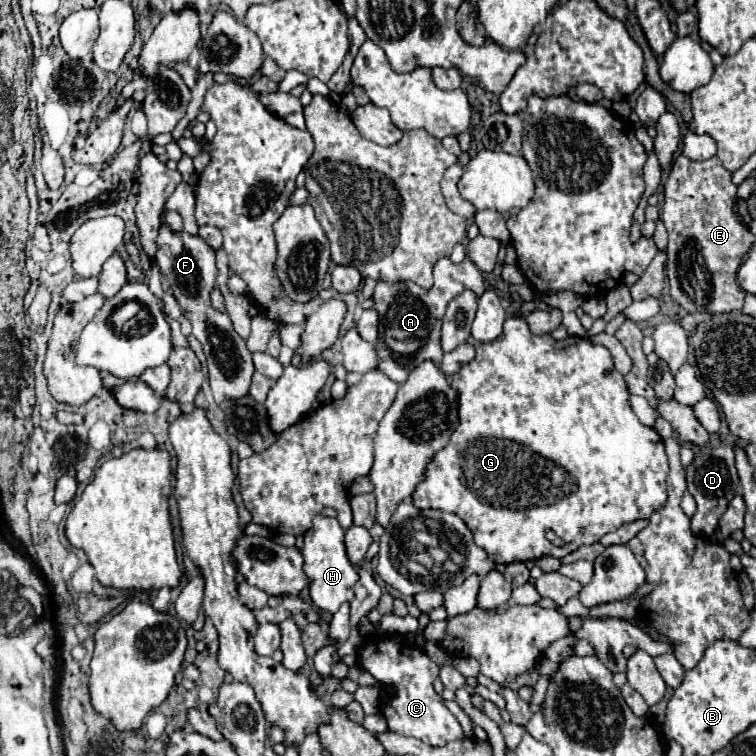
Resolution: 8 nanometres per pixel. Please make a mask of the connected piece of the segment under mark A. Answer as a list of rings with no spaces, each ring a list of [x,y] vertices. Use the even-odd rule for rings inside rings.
[[[442,258],[433,268],[434,285],[427,291],[417,287],[413,281],[385,283],[379,281],[375,287],[375,311],[379,313],[379,339],[375,341],[377,355],[381,359],[379,369],[393,381],[403,383],[407,375],[425,359],[441,363],[441,319],[445,315],[447,303],[459,295],[463,289],[473,289],[477,295],[485,291],[483,277],[473,261],[465,259],[459,265],[453,265],[449,258]]]

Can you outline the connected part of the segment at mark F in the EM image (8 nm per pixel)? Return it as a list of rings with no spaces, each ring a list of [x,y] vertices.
[[[161,223],[155,261],[161,267],[161,273],[165,273],[173,289],[173,295],[181,303],[183,311],[191,317],[193,335],[203,345],[203,351],[207,355],[207,371],[209,371],[209,383],[211,383],[215,403],[221,403],[225,399],[237,401],[245,397],[249,393],[249,385],[253,377],[251,353],[245,347],[245,341],[235,333],[233,323],[229,321],[229,315],[215,311],[209,301],[209,295],[215,287],[215,277],[217,277],[215,251],[209,249],[209,245],[205,245],[205,241],[201,241],[199,235],[189,235],[187,231],[173,231],[169,223]]]

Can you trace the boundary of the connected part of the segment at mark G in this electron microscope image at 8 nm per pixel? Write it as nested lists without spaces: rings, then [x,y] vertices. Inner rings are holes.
[[[511,317],[505,321],[503,335],[497,337],[491,343],[475,343],[477,355],[473,361],[465,363],[453,377],[451,385],[459,393],[459,427],[453,431],[449,445],[439,451],[433,461],[429,463],[425,471],[425,481],[421,481],[413,493],[413,503],[417,509],[441,509],[447,513],[455,513],[465,521],[465,525],[471,529],[475,543],[487,551],[489,557],[493,557],[495,563],[515,563],[515,561],[531,561],[545,555],[551,557],[565,557],[567,553],[579,549],[581,545],[593,545],[597,543],[605,533],[611,533],[613,529],[619,529],[625,523],[633,523],[639,519],[649,519],[657,509],[665,505],[667,489],[665,479],[669,473],[665,445],[661,435],[653,427],[647,427],[639,423],[635,417],[631,405],[629,405],[629,391],[625,385],[623,375],[613,367],[611,355],[603,345],[591,343],[587,337],[567,337],[561,341],[555,341],[551,335],[533,335],[529,331],[529,325],[523,317]],[[553,531],[565,541],[565,547],[555,547],[545,533]]]

